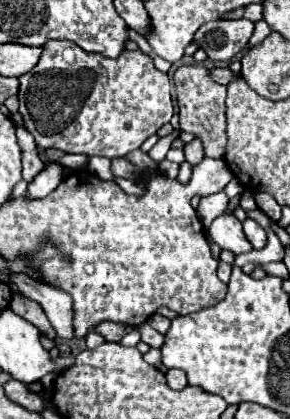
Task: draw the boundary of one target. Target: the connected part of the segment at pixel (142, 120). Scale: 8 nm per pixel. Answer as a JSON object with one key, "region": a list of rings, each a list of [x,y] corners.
{"region":[[[49,41],[49,45],[43,45],[43,55],[37,63],[37,67],[33,67],[33,71],[29,71],[27,75],[19,77],[19,101],[21,101],[21,107],[19,107],[19,113],[23,115],[25,119],[25,129],[35,137],[35,143],[39,149],[47,149],[47,147],[55,147],[55,149],[61,149],[65,153],[83,153],[83,155],[99,155],[99,157],[125,157],[127,153],[139,149],[139,145],[155,135],[165,123],[171,121],[173,117],[173,103],[171,103],[171,81],[169,81],[169,75],[159,71],[155,65],[153,65],[153,59],[149,55],[145,55],[143,51],[123,51],[121,57],[117,59],[111,59],[111,57],[101,57],[97,53],[85,53],[83,49],[77,49],[77,45],[73,45],[71,41]]]}

